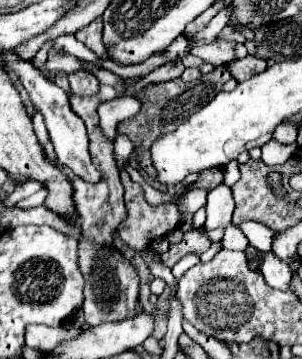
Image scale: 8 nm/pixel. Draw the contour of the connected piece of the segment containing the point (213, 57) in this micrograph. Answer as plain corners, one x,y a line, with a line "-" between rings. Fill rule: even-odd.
216,38
212,44
204,44
204,46
192,48
192,52
194,52
194,56
202,58
204,62
210,62
214,66
224,66
224,64
230,64
236,58
234,46
236,46
236,42
228,42
224,38

